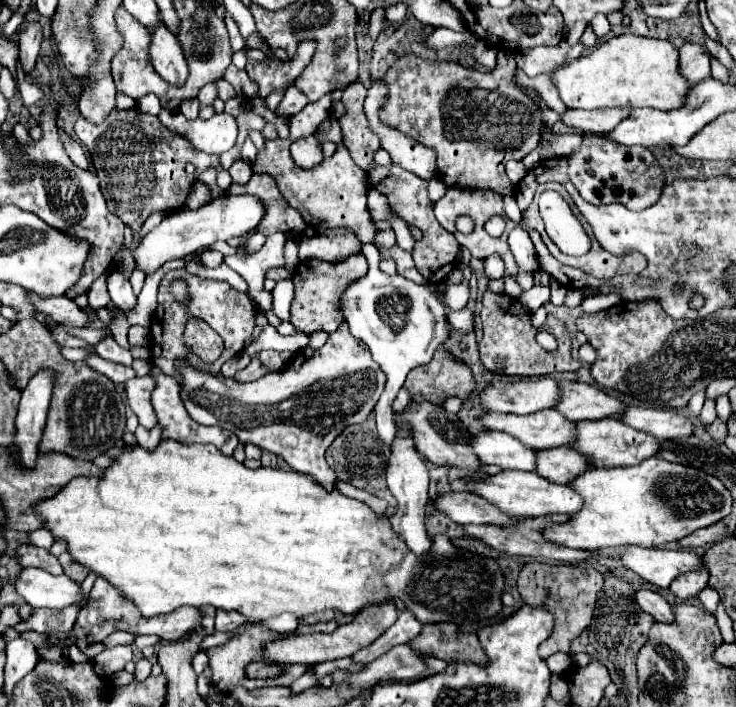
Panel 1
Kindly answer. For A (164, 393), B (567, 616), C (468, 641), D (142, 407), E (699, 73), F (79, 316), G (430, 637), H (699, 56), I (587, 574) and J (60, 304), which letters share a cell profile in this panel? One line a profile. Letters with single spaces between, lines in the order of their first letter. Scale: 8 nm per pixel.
A
B I
C G
D
E H
F J

